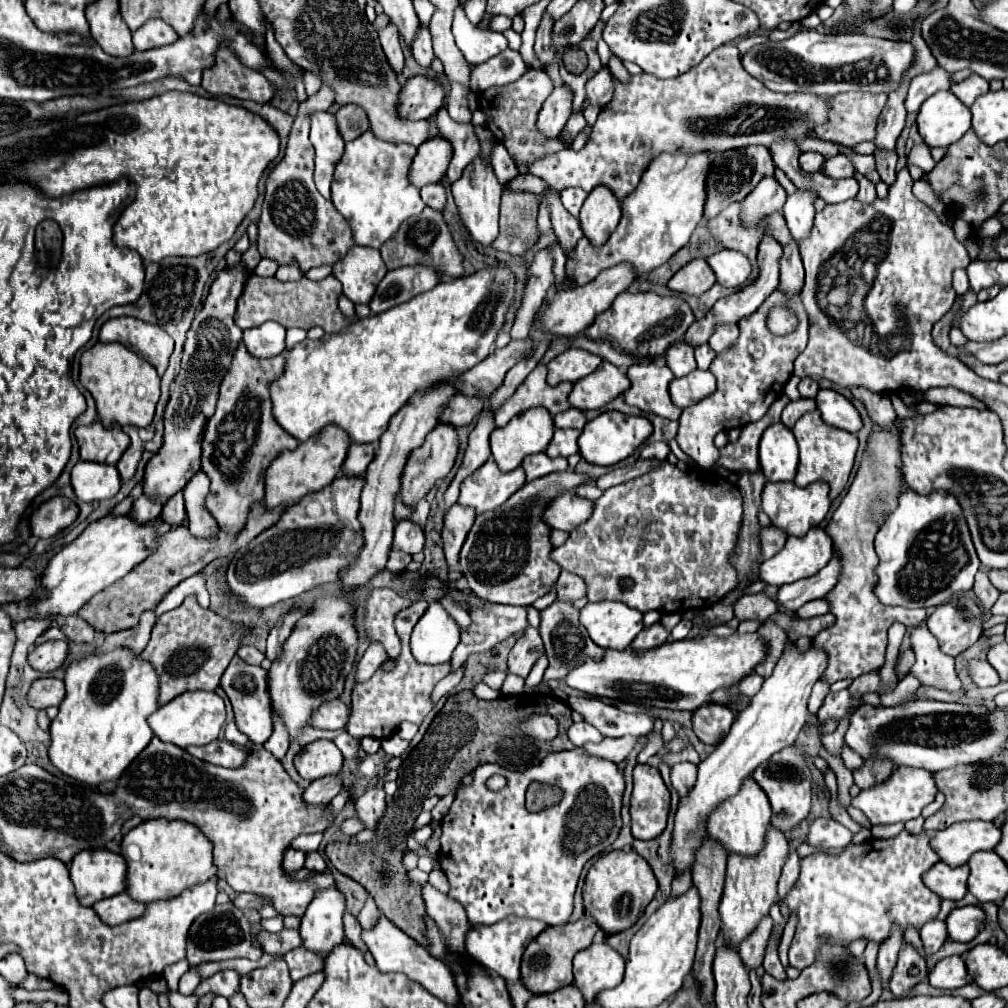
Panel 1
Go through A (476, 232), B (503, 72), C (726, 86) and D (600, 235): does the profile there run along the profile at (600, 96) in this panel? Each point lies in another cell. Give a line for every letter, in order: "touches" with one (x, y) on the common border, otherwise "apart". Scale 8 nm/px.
A: apart
B: apart
C: touches (613, 94)
D: apart

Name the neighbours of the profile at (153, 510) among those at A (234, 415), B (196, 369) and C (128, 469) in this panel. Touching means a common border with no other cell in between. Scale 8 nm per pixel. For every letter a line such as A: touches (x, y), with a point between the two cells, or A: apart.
A: apart
B: touches (154, 497)
C: apart

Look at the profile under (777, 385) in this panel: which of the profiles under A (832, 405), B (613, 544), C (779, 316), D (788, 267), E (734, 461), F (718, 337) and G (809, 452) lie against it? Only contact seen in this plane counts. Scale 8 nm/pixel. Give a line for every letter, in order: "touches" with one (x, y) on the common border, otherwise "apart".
A: apart
B: touches (705, 469)
C: touches (784, 306)
D: touches (785, 293)
E: touches (765, 412)
F: touches (733, 342)
G: apart

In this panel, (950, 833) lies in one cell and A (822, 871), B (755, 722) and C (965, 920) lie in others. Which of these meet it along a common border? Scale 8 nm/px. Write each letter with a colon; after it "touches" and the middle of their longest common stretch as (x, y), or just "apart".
A: touches (933, 849)
B: apart
C: apart

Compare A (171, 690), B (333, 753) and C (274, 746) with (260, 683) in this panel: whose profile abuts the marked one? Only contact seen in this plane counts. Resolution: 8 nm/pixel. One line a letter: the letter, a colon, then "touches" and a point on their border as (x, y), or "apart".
A: touches (225, 668)
B: apart
C: touches (272, 725)

